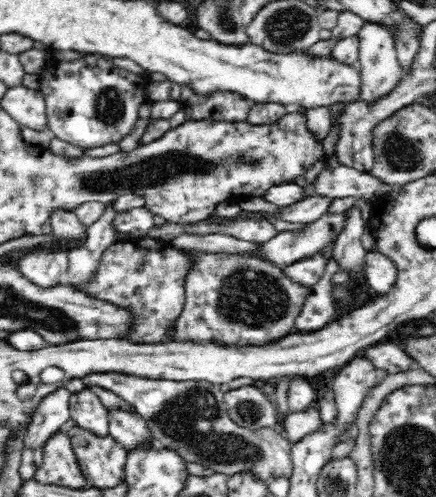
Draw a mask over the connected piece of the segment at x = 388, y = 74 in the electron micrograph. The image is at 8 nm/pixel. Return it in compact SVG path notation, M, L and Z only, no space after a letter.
M367 22L365 26L361 27L358 34L358 64L361 68L361 81L363 81L361 101L367 105L372 105L385 95L391 95L391 92L401 84L405 75L398 61L394 34L391 30L376 23Z

